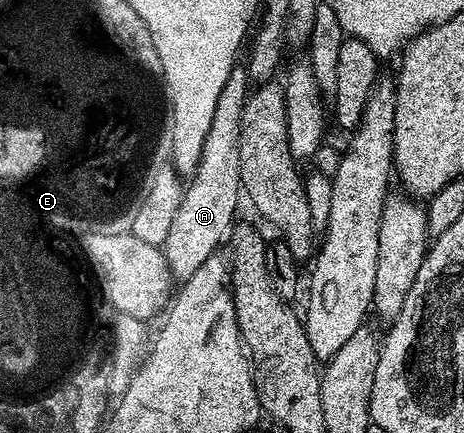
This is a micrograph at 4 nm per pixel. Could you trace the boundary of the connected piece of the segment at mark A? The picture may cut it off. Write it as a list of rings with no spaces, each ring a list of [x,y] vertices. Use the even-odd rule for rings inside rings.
[[[235,67],[228,75],[228,81],[224,83],[224,91],[220,91],[220,99],[217,100],[215,114],[212,119],[212,127],[209,128],[205,137],[204,147],[201,151],[201,159],[198,161],[197,170],[191,174],[190,182],[185,186],[176,216],[172,219],[171,228],[162,246],[166,262],[171,271],[171,276],[178,281],[191,277],[205,259],[215,254],[218,243],[233,226],[233,219],[238,207],[239,199],[242,199],[240,177],[240,119],[243,117],[243,105],[246,98],[252,92],[252,81],[247,70]]]

